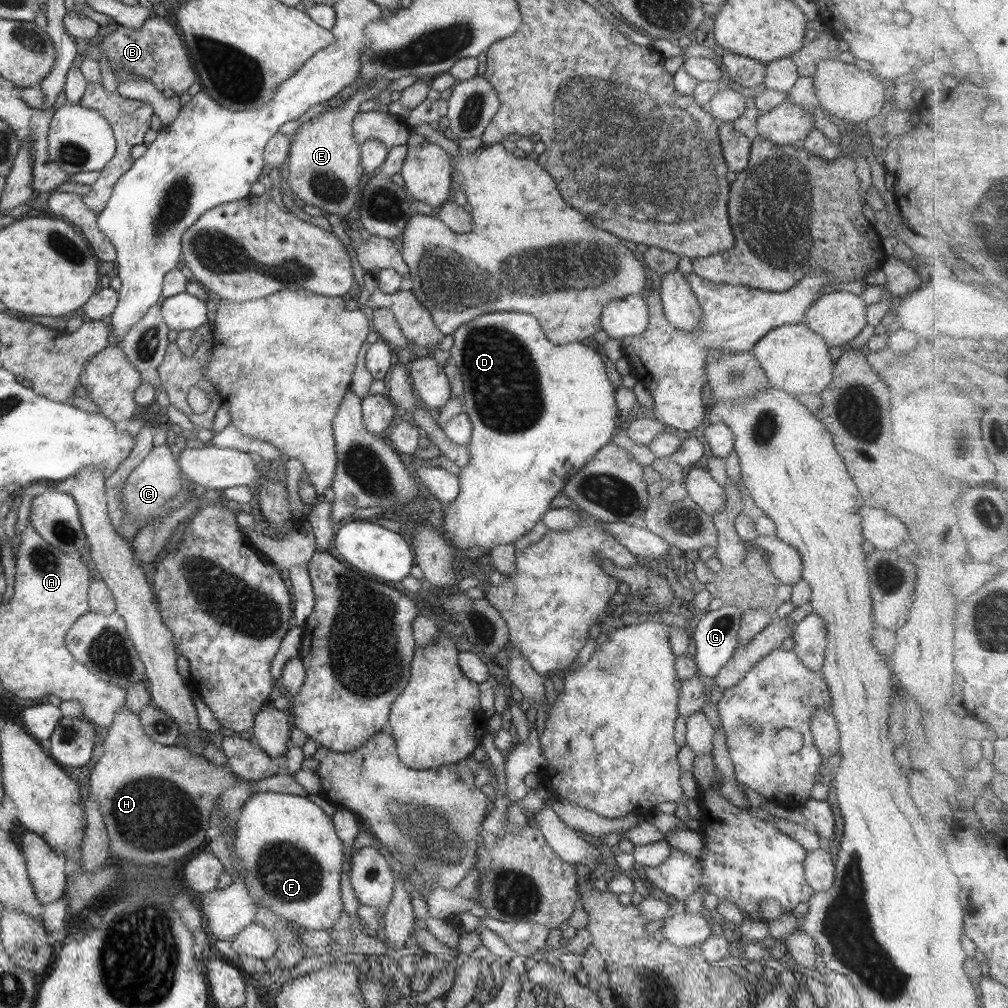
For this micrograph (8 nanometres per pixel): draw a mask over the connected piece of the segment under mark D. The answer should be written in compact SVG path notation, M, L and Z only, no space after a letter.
M491 312L481 314L477 318L471 318L469 322L457 326L450 333L452 346L450 347L450 359L457 367L461 375L463 385L463 400L461 411L465 412L472 424L470 442L466 445L469 452L467 465L459 469L458 497L447 507L443 507L443 527L447 539L453 543L453 549L458 556L465 556L460 551L465 549L481 549L489 553L491 547L513 543L533 528L538 520L544 520L550 511L550 501L563 489L567 476L575 474L593 454L608 443L609 436L615 428L615 417L621 416L615 408L613 385L610 383L608 373L605 370L603 361L599 358L596 350L593 350L579 341L567 345L554 345L546 339L544 332L536 318L530 314L517 314L517 312Z

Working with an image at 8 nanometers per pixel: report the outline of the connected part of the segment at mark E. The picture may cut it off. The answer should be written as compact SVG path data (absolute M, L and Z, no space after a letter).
M376 79L367 82L372 88L358 88L347 97L345 104L326 111L317 118L311 117L299 125L291 135L288 149L287 179L284 186L299 200L317 206L322 212L339 217L350 212L359 199L357 184L361 179L360 145L355 143L352 133L352 118L358 112L359 104L368 98L375 98L388 88L391 81Z

